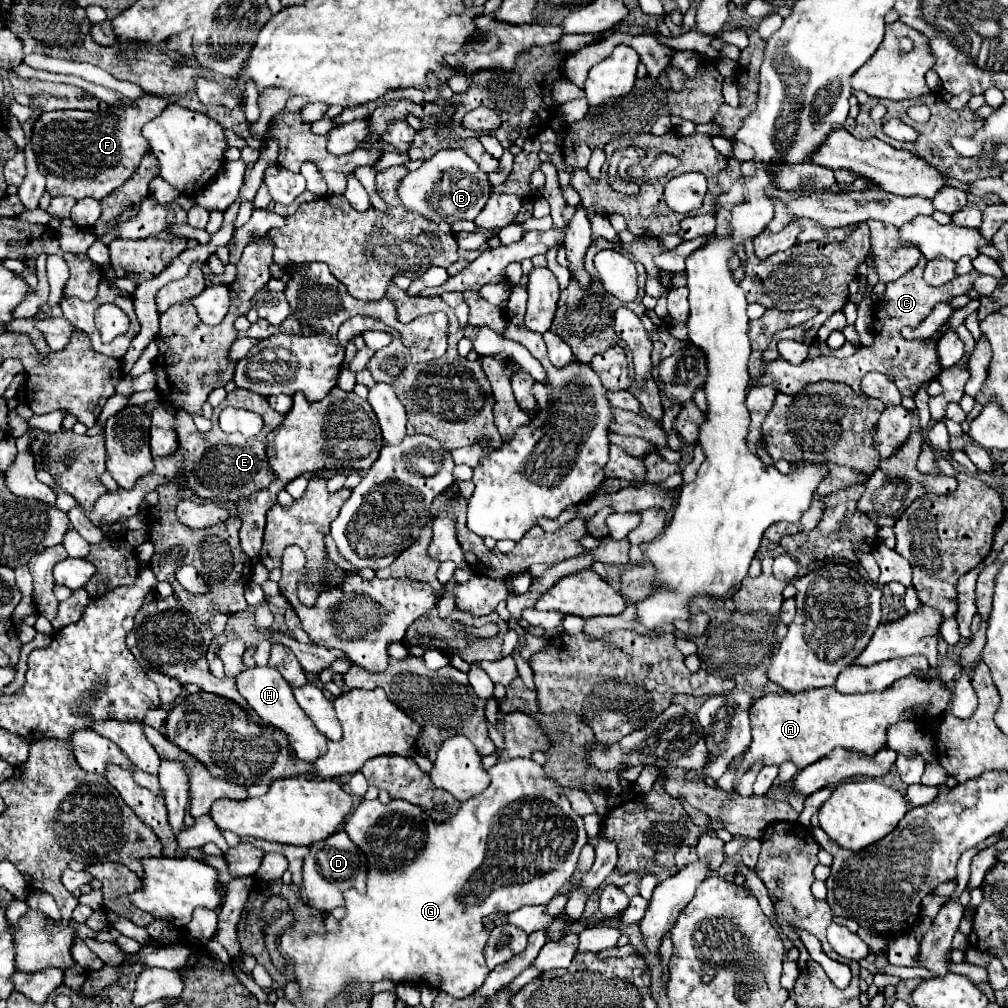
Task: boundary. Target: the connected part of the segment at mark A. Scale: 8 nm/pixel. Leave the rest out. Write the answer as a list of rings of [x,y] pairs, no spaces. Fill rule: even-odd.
[[[920,674],[904,676],[884,692],[838,694],[834,688],[810,688],[798,694],[766,694],[750,708],[754,738],[742,766],[748,768],[756,760],[780,766],[790,760],[798,770],[804,770],[834,748],[876,754],[886,746],[888,726],[906,720],[906,712],[914,712],[912,720],[918,718],[926,724],[938,720],[946,712],[950,700],[952,692],[940,684],[938,676],[924,678]]]

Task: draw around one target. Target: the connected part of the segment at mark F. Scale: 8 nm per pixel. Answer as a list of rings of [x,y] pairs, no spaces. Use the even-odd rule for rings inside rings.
[[[144,94],[140,98],[122,98],[112,104],[118,108],[100,112],[60,110],[42,114],[42,118],[34,124],[32,144],[38,170],[46,176],[48,192],[52,196],[72,196],[76,200],[86,196],[102,200],[112,190],[122,186],[148,152],[148,140],[142,136],[142,126],[176,100],[176,96],[162,98]],[[60,166],[66,168],[60,170]]]

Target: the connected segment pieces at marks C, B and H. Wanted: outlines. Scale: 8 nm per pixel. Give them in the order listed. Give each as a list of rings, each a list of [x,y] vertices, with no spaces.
[[[922,256],[918,260],[918,264],[912,270],[908,270],[900,280],[886,284],[886,290],[884,290],[882,298],[878,302],[874,302],[874,306],[872,306],[872,318],[874,318],[872,320],[872,334],[874,334],[874,340],[872,340],[870,346],[862,346],[852,358],[844,358],[844,360],[836,360],[836,358],[808,358],[806,364],[802,364],[802,366],[792,366],[790,362],[784,362],[780,358],[780,360],[768,362],[766,364],[766,374],[762,378],[758,378],[758,380],[752,380],[750,386],[776,382],[780,392],[784,392],[784,394],[798,394],[804,386],[808,386],[812,382],[830,380],[830,382],[844,382],[852,390],[856,390],[856,394],[862,394],[860,380],[864,378],[864,374],[868,374],[868,372],[882,372],[882,374],[888,374],[888,376],[894,378],[894,384],[898,386],[902,396],[914,396],[924,382],[930,382],[930,380],[938,378],[942,368],[940,368],[940,362],[938,362],[936,346],[928,346],[928,342],[924,342],[924,340],[906,340],[900,334],[902,326],[916,328],[930,314],[934,304],[952,300],[956,296],[962,296],[966,290],[972,288],[974,280],[978,276],[978,272],[972,270],[970,274],[956,276],[956,280],[950,280],[948,284],[930,286],[922,278],[926,262],[928,260],[924,260],[924,256]]]
[[[440,150],[418,170],[408,172],[408,176],[398,186],[398,196],[408,210],[418,212],[434,222],[444,220],[448,224],[454,224],[458,220],[474,220],[484,208],[490,194],[492,184],[488,180],[488,174],[480,172],[478,164],[460,150]]]
[[[248,668],[246,672],[242,672],[240,676],[236,676],[236,684],[238,684],[238,692],[244,696],[244,700],[248,702],[248,706],[270,726],[284,730],[290,746],[294,750],[294,754],[300,760],[308,760],[310,764],[314,764],[314,760],[326,752],[326,738],[316,730],[316,726],[312,724],[312,720],[308,720],[308,716],[304,716],[304,710],[296,704],[296,698],[292,694],[290,684],[280,676],[280,672],[276,672],[274,668]]]

